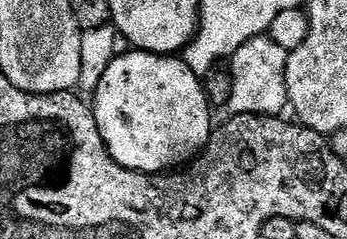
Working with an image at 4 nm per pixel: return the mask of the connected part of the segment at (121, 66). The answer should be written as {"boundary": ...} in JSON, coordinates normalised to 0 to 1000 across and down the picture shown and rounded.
{"boundary":[[[366,209],[366,230],[329,230],[288,322],[282,368],[265,385],[265,494],[282,531],[305,636],[372,715],[450,732],[545,686],[594,611],[611,561],[608,418],[585,335],[556,314],[522,243],[444,230],[435,213]]]}

